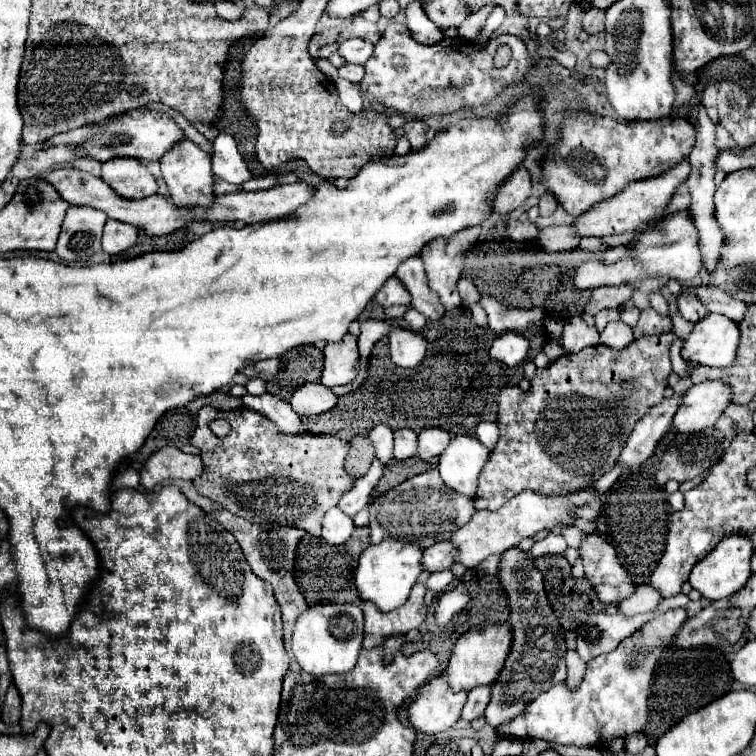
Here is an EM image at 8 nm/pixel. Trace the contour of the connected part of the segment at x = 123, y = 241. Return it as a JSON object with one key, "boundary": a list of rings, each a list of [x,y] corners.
{"boundary":[[[108,220],[104,226],[104,236],[102,236],[102,248],[108,254],[120,254],[122,250],[130,248],[136,244],[138,230],[132,228],[126,222],[120,220]]]}

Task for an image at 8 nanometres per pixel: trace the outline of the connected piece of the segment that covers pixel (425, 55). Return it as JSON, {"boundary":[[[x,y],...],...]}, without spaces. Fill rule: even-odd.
{"boundary":[[[388,26],[386,32],[382,34],[380,42],[374,48],[370,62],[366,64],[366,74],[370,74],[370,94],[376,100],[382,100],[388,94],[410,94],[410,96],[416,96],[416,98],[426,98],[430,92],[444,94],[448,90],[454,90],[458,96],[464,96],[462,100],[468,100],[466,106],[482,106],[482,104],[488,104],[490,100],[501,95],[510,84],[520,82],[524,78],[524,74],[530,70],[530,66],[532,66],[532,60],[528,56],[528,50],[526,50],[524,42],[516,36],[508,36],[508,34],[498,36],[496,40],[490,40],[482,50],[476,44],[462,40],[462,38],[448,38],[448,44],[438,42],[438,44],[432,44],[432,46],[424,46],[424,44],[418,44],[410,36],[406,26]],[[502,44],[510,46],[512,60],[510,60],[508,66],[496,68],[494,66],[494,54],[496,54],[498,46],[502,46]]]}

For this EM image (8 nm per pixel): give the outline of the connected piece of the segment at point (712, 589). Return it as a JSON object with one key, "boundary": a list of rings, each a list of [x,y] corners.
{"boundary":[[[726,536],[706,558],[702,558],[690,572],[690,586],[698,590],[708,600],[728,598],[738,592],[746,580],[750,578],[750,558],[752,558],[752,542],[746,536]]]}

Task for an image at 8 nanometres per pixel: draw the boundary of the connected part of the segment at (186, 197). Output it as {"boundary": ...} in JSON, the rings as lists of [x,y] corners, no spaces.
{"boundary":[[[182,138],[180,142],[176,142],[176,146],[172,146],[162,158],[160,158],[160,166],[162,166],[162,176],[170,188],[170,198],[172,202],[180,204],[180,206],[192,206],[192,204],[202,204],[208,206],[214,200],[214,192],[212,192],[212,184],[214,184],[214,174],[212,174],[212,162],[210,162],[210,154],[204,152],[198,144],[194,144],[190,138]]]}

